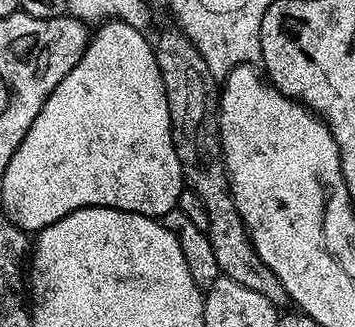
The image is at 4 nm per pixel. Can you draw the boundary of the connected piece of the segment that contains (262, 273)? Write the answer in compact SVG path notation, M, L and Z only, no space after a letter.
M180 29L173 30L164 31L157 39L154 39L154 50L162 73L162 85L166 89L172 140L174 141L174 149L178 153L178 165L182 165L187 190L193 191L200 198L200 203L204 206L205 213L208 214L206 230L210 245L214 249L214 257L218 257L220 274L223 278L238 281L238 285L246 285L246 289L254 289L254 293L262 293L262 297L266 297L272 303L287 304L289 297L282 281L278 281L278 277L264 264L262 257L258 257L251 239L248 238L248 230L244 228L242 217L232 200L232 190L228 187L228 170L224 167L224 157L220 149L220 125L216 116L218 99L214 94L214 87L212 91L214 76L208 72L206 61L202 61L198 49L188 39L188 36Z

